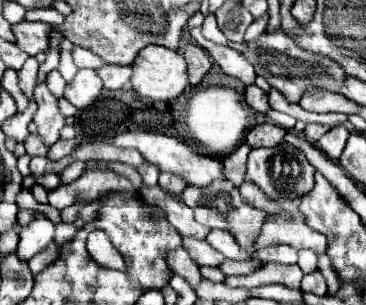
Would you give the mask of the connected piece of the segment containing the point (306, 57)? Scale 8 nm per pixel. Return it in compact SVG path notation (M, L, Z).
M283 30L265 32L255 42L245 44L243 58L249 64L253 64L257 76L263 76L271 84L271 88L277 88L289 102L299 102L307 86L319 86L339 92L341 82L345 78L343 68L335 60L301 50L293 40L289 40L289 36Z

